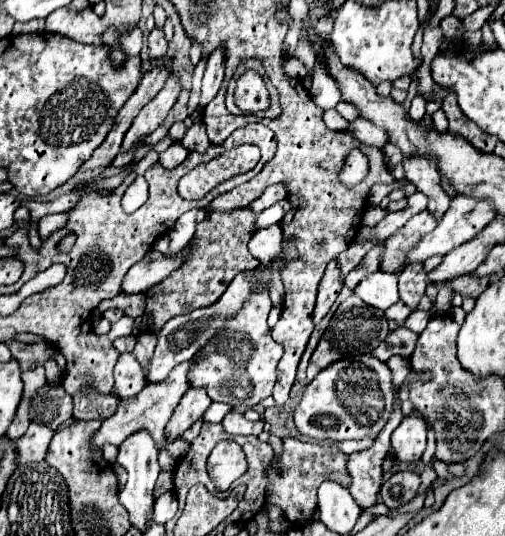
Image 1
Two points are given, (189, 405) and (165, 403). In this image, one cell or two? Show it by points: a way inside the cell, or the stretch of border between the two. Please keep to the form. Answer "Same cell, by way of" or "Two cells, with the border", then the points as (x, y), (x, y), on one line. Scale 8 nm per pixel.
Two cells, with the border (181, 439), (176, 438), (174, 441), (169, 441), (166, 438), (165, 429), (176, 406), (178, 406), (184, 394), (191, 387)

